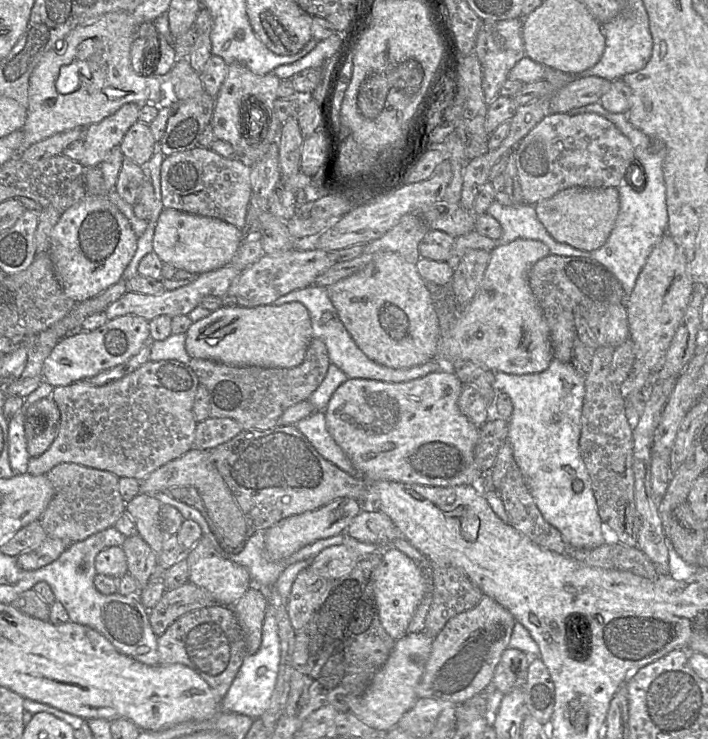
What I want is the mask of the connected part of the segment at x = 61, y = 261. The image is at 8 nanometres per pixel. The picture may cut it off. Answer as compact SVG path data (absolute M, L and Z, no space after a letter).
M87 195L63 212L50 233L49 255L65 295L80 303L120 281L136 252L137 240L128 219L105 196Z

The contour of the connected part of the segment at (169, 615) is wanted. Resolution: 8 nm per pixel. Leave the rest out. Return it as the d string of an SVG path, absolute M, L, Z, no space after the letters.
M187 582L179 588L167 590L160 602L149 611L152 630L160 637L186 614L217 604L207 590Z

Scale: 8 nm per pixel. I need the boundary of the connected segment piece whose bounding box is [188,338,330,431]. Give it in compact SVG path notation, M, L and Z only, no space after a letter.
M318 338L309 343L303 361L291 368L263 368L256 366L231 366L208 359L191 358L188 366L198 377L199 384L204 386L210 395L209 417L231 418L242 428L242 431L267 430L278 426L283 412L290 406L307 400L319 387L326 376L330 360L325 344Z

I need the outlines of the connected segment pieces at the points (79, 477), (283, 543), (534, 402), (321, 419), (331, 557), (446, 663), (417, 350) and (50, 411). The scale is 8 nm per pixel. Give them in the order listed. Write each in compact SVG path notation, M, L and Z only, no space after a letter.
M62 463L47 474L54 494L43 512L40 523L47 535L69 544L84 541L88 537L115 525L126 512L126 504L119 492L119 477L115 474L81 466Z
M339 498L329 504L303 514L283 519L266 530L264 556L270 562L282 561L304 546L320 539L327 539L346 532L352 519L359 514L362 506L352 498Z
M552 360L550 366L540 373L515 375L496 372L493 388L496 393L507 394L512 402L513 412L508 420L507 440L512 447L515 463L541 515L570 545L592 549L601 546L605 541L591 479L579 448L585 379L570 363Z
M314 412L297 423L295 427L308 439L316 451L327 461L354 475L355 470L343 450L327 430L324 412Z
M347 546L327 547L310 561L310 569L315 573L336 580L348 575L360 560L359 556Z
M486 595L473 608L449 619L433 640L430 656L416 689L418 699L432 698L461 705L486 691L508 647L515 622L506 608Z
M378 251L359 271L326 288L340 321L370 360L398 369L434 359L439 338L436 302L416 266L399 254Z
M52 397L30 404L25 412L24 430L30 457L39 457L51 445L60 426L60 411Z

